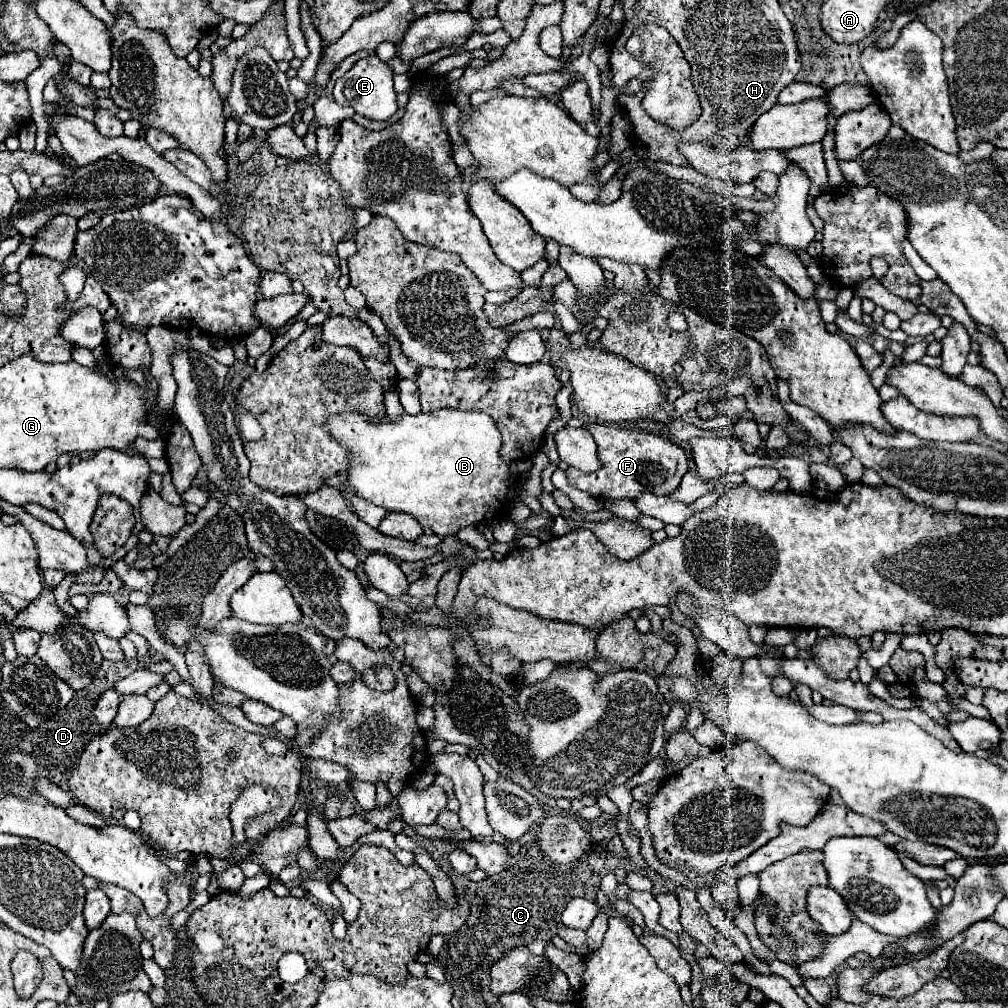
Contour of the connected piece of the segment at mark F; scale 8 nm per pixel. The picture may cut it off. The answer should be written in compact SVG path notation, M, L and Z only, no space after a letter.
M588 424L586 428L592 432L598 444L598 456L602 468L592 474L584 474L580 470L568 468L566 476L574 488L584 490L596 498L634 500L642 492L668 494L680 484L684 472L688 470L688 460L684 450L656 434L644 430L622 430L616 424Z

